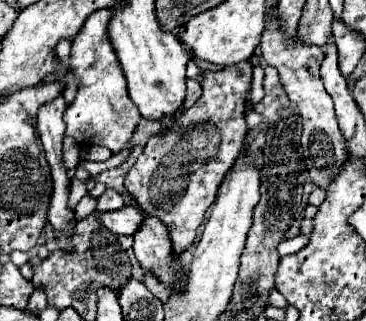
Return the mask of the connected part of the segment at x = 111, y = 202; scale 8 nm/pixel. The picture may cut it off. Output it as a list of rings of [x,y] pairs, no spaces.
[[[108,188],[100,198],[98,198],[98,212],[108,212],[108,210],[118,210],[118,208],[122,208],[124,206],[124,200],[122,200],[122,196],[116,192],[116,190],[112,190],[112,188]]]

